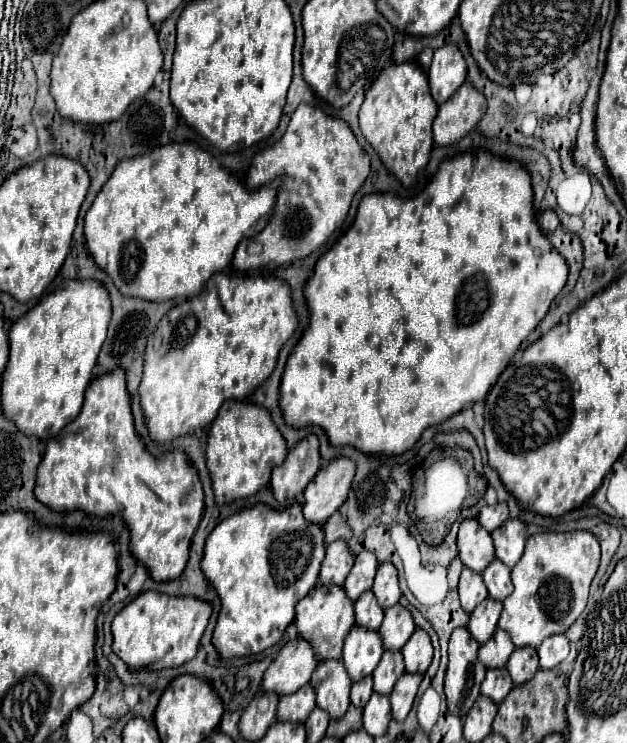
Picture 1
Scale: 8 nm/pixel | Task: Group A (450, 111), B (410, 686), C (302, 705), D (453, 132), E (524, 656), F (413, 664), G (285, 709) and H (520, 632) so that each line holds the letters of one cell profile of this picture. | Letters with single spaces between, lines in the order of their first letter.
A D
B
C G
E
F
H

